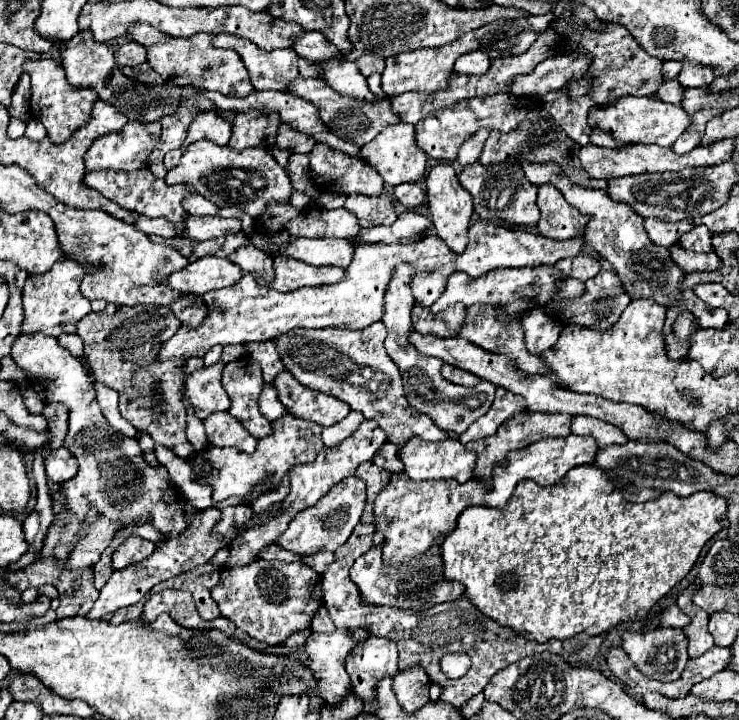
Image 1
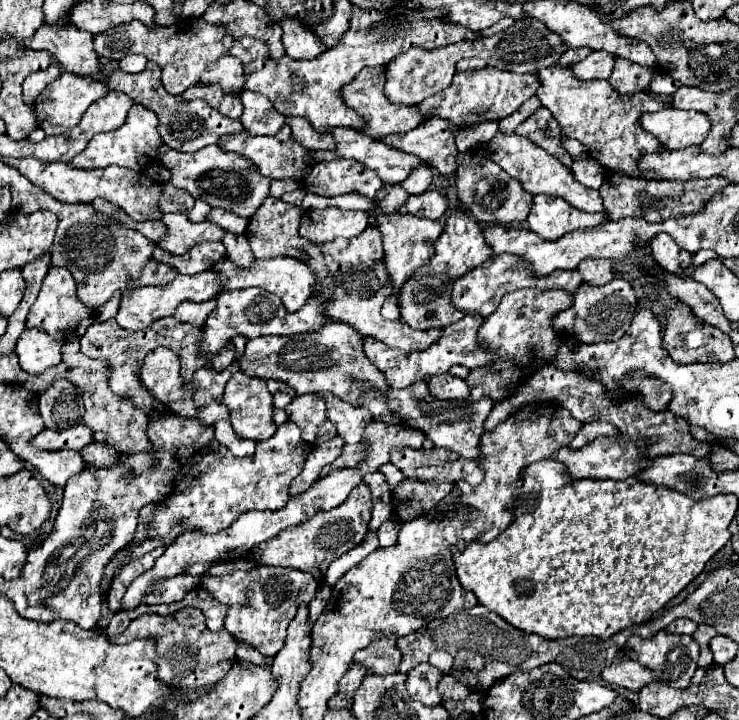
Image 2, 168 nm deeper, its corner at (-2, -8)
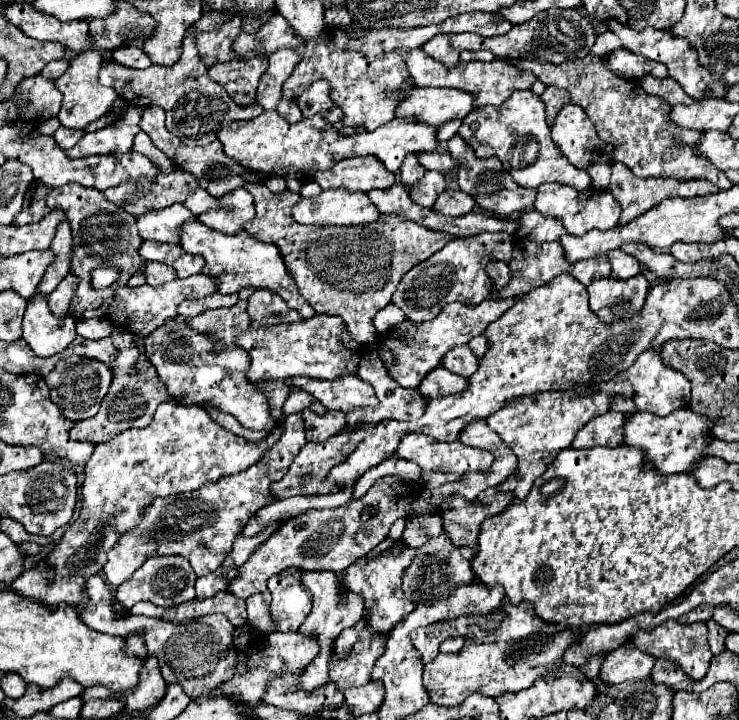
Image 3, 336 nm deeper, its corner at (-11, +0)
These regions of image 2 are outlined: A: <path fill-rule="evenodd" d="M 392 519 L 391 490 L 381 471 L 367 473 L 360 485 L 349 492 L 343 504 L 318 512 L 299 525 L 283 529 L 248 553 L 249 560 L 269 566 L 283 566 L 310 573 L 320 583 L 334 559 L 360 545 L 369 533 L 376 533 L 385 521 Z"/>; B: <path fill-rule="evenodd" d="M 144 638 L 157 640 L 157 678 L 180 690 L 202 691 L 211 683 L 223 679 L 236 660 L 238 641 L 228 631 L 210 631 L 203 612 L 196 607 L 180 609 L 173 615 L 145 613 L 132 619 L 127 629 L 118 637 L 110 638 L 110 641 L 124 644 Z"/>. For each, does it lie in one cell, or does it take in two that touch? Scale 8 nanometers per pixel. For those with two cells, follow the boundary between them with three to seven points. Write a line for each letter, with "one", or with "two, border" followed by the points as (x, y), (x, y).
A: two, border (361, 482), (370, 490), (371, 495), (372, 507), (366, 530), (367, 534)
B: one

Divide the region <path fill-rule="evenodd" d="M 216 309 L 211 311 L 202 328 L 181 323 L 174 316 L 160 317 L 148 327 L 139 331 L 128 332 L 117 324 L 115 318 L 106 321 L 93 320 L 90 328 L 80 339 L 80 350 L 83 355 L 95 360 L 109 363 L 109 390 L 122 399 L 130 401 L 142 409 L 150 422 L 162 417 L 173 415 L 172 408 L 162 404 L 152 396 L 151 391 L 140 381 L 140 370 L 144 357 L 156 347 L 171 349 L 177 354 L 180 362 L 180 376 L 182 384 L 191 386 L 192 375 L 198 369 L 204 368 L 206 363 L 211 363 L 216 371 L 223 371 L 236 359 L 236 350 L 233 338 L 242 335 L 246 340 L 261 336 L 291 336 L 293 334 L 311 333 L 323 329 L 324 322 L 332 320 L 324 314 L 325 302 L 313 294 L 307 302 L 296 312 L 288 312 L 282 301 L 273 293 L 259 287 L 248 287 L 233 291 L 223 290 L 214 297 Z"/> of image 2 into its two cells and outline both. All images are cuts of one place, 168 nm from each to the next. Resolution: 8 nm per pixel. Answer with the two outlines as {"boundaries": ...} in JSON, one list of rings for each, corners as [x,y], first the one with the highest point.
{"boundaries":[[[[259,287],[233,291],[223,290],[214,297],[216,309],[211,311],[202,327],[198,346],[199,355],[215,355],[232,346],[233,338],[242,335],[246,340],[261,336],[291,336],[323,329],[324,322],[332,320],[324,314],[325,302],[313,294],[296,312],[288,312],[273,293]]],[[[174,316],[160,317],[159,320],[153,321],[148,327],[134,332],[128,332],[127,329],[117,324],[115,318],[111,318],[102,322],[93,320],[90,328],[87,328],[87,332],[80,339],[80,350],[87,357],[108,362],[110,368],[109,390],[114,395],[118,395],[118,397],[130,401],[135,407],[142,409],[148,420],[154,422],[162,417],[173,415],[174,412],[172,412],[172,408],[156,400],[151,391],[148,391],[140,381],[140,370],[147,353],[159,347],[171,349],[173,353],[177,354],[180,362],[180,376],[182,377],[182,384],[185,386],[191,386],[192,375],[198,369],[204,368],[206,363],[211,363],[212,368],[216,371],[223,371],[236,359],[236,350],[233,345],[215,355],[199,355],[198,346],[201,337],[202,328],[181,323]]]]}

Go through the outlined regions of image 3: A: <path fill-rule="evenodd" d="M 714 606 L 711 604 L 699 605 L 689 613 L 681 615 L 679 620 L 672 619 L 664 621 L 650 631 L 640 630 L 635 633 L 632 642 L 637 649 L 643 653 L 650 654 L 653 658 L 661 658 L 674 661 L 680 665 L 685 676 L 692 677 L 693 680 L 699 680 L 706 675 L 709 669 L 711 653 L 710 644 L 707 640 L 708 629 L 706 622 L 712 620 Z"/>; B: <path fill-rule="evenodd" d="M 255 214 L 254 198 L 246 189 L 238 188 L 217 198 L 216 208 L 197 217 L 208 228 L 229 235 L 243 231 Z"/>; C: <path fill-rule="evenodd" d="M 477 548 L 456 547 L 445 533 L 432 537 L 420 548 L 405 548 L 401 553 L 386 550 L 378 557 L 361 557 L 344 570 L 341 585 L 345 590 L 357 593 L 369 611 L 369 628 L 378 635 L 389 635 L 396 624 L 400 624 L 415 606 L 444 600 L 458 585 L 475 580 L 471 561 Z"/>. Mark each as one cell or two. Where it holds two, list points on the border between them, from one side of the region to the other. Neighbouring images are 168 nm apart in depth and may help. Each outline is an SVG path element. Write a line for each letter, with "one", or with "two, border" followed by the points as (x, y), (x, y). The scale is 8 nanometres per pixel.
A: two, border (678, 622), (682, 624), (699, 621), (705, 622)
B: one
C: two, border (417, 548), (402, 577), (403, 593), (413, 602), (414, 606)

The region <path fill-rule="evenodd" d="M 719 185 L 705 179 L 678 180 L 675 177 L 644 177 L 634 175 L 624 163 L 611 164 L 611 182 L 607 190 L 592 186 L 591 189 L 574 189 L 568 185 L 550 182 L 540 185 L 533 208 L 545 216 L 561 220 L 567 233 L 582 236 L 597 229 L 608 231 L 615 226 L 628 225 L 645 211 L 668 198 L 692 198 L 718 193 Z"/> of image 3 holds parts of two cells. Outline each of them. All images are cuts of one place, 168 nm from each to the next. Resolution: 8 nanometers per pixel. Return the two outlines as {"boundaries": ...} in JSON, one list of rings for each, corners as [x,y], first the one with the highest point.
{"boundaries":[[[[613,162],[611,164],[611,182],[607,188],[621,206],[621,215],[617,226],[628,225],[630,221],[640,217],[645,211],[659,205],[668,198],[692,198],[718,193],[719,185],[705,181],[705,179],[678,180],[675,177],[644,177],[634,175],[624,163]]],[[[555,182],[544,183],[538,187],[533,208],[542,215],[557,217],[557,220],[561,220],[567,233],[577,236],[585,235],[594,229],[608,231],[617,226],[621,215],[620,204],[608,190],[592,186],[591,189],[579,191],[574,187]]]]}

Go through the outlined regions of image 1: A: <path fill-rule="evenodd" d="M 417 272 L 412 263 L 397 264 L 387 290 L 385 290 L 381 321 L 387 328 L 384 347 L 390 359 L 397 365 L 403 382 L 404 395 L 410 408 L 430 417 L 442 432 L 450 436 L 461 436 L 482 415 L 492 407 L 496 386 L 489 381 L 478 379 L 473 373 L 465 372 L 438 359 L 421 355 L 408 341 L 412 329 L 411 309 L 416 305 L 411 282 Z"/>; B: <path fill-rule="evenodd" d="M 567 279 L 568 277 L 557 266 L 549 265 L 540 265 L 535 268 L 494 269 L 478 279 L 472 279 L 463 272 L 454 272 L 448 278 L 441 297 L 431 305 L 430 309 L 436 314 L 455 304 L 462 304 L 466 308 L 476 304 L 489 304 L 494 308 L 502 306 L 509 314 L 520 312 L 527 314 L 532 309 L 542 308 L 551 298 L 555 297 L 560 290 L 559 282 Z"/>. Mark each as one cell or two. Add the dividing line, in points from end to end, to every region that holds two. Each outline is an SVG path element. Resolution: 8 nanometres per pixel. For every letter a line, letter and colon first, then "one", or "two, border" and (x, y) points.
A: two, border (444, 363), (440, 369), (440, 374), (450, 382), (463, 386), (472, 386), (481, 380)
B: one

